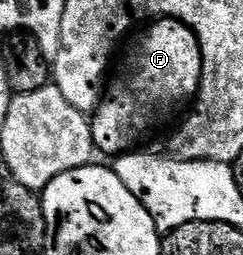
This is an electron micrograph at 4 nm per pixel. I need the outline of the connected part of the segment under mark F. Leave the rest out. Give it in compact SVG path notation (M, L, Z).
M159 18L150 21L144 30L145 35L134 44L133 51L129 54L129 63L121 78L114 82L112 79L107 97L92 115L93 145L100 153L102 150L105 154L124 155L134 145L132 142L137 138L137 130L147 129L149 122L155 121L160 114L167 113L172 106L185 101L188 103L196 95L201 83L201 45L191 27L174 18Z

